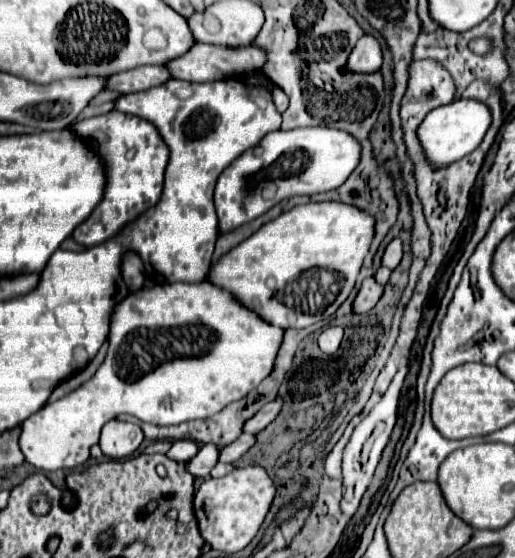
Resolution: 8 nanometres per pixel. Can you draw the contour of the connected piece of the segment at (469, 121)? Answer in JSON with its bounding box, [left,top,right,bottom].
[417,99,491,167]

